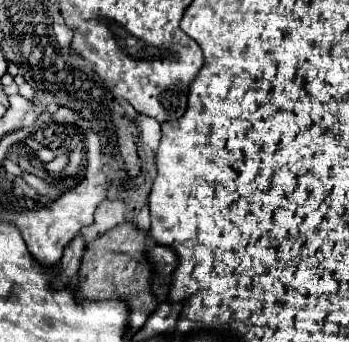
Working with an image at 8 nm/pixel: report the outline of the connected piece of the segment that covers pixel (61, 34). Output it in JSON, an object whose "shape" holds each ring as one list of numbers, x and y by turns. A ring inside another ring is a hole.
{"shape":[[54,24,53,33,55,34,55,39,60,48,67,48,70,46,73,32,71,32,65,24]]}

